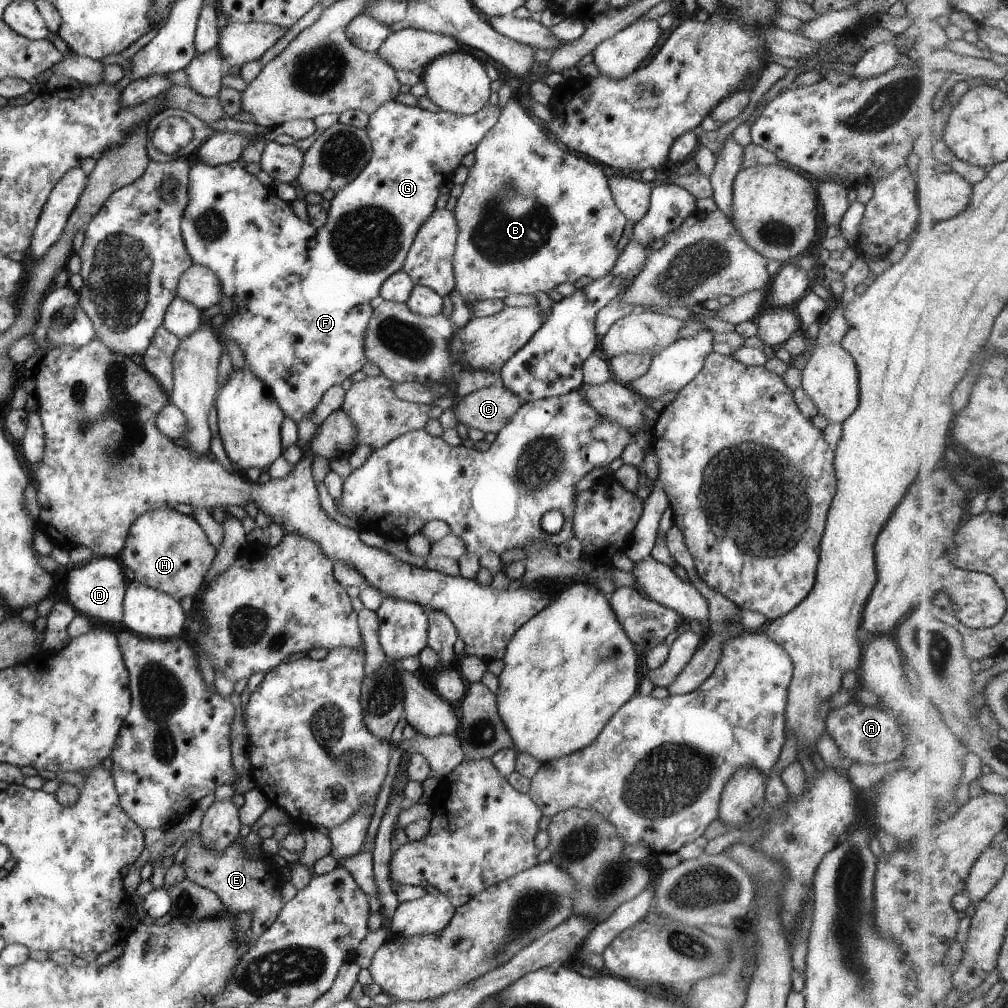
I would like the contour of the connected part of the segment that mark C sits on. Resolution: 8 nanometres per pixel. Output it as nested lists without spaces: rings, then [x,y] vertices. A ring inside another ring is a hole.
[[[502,385],[480,388],[466,396],[462,396],[452,409],[456,414],[458,423],[464,424],[467,429],[477,429],[484,433],[497,434],[499,429],[503,428],[510,416],[521,405],[522,402],[519,397]]]

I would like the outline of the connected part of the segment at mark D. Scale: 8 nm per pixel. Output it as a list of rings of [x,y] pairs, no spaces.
[[[98,557],[90,558],[83,565],[69,570],[64,576],[68,602],[79,614],[107,624],[119,624],[122,619],[122,600],[126,589],[122,569],[123,566],[117,558]]]

